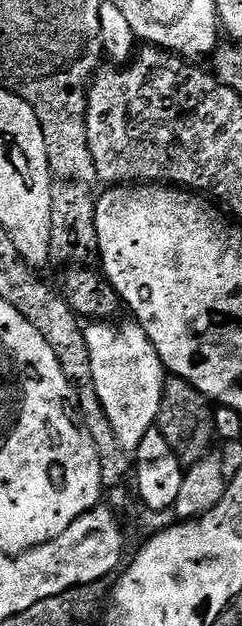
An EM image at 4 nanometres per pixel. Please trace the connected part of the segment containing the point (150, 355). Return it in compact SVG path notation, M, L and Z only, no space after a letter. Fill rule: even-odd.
M91 322L83 337L89 346L93 386L119 447L135 450L145 432L156 427L165 383L165 369L145 330L134 322L114 328L111 322Z

